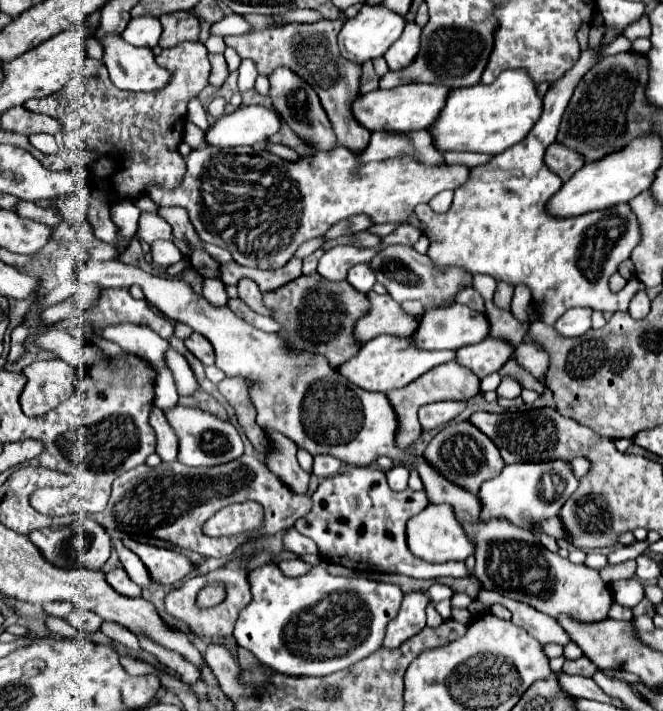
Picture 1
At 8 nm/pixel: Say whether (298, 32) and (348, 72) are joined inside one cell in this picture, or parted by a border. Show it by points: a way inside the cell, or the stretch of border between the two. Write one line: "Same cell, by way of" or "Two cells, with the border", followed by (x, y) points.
Same cell, by way of (323, 55)

